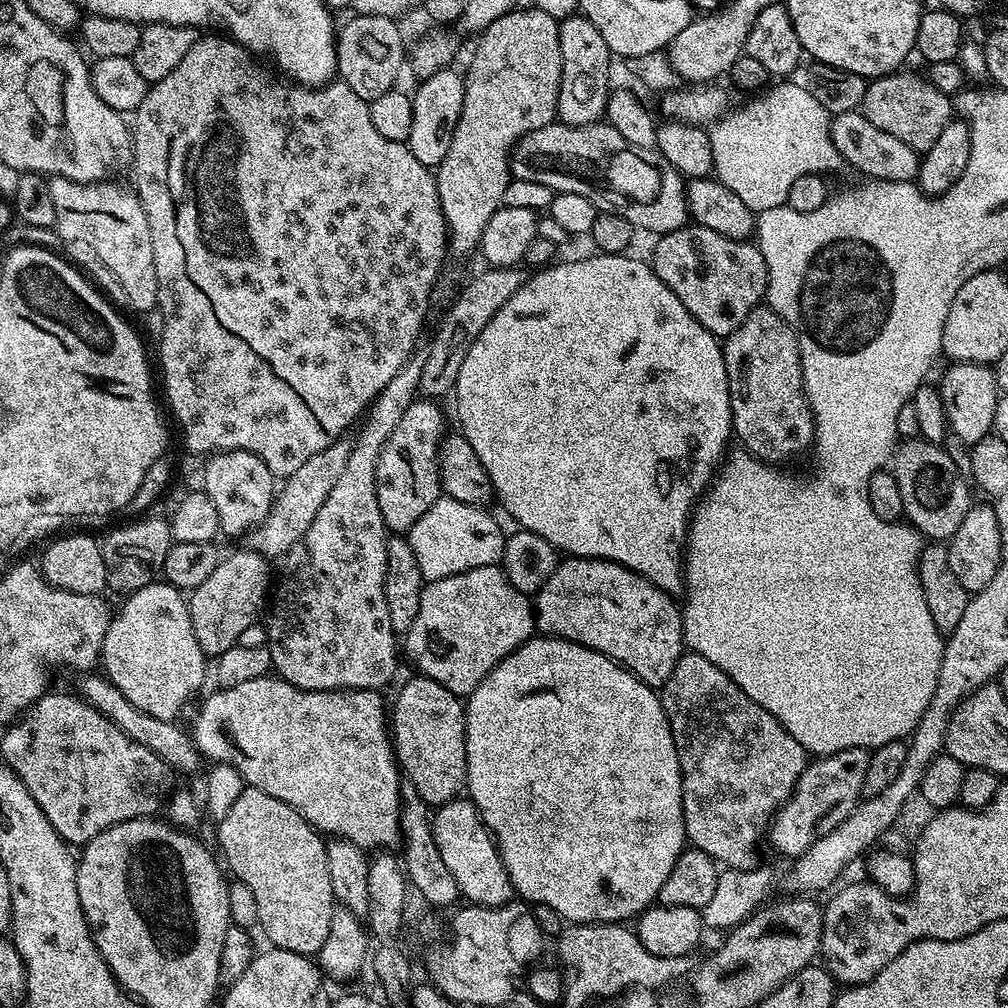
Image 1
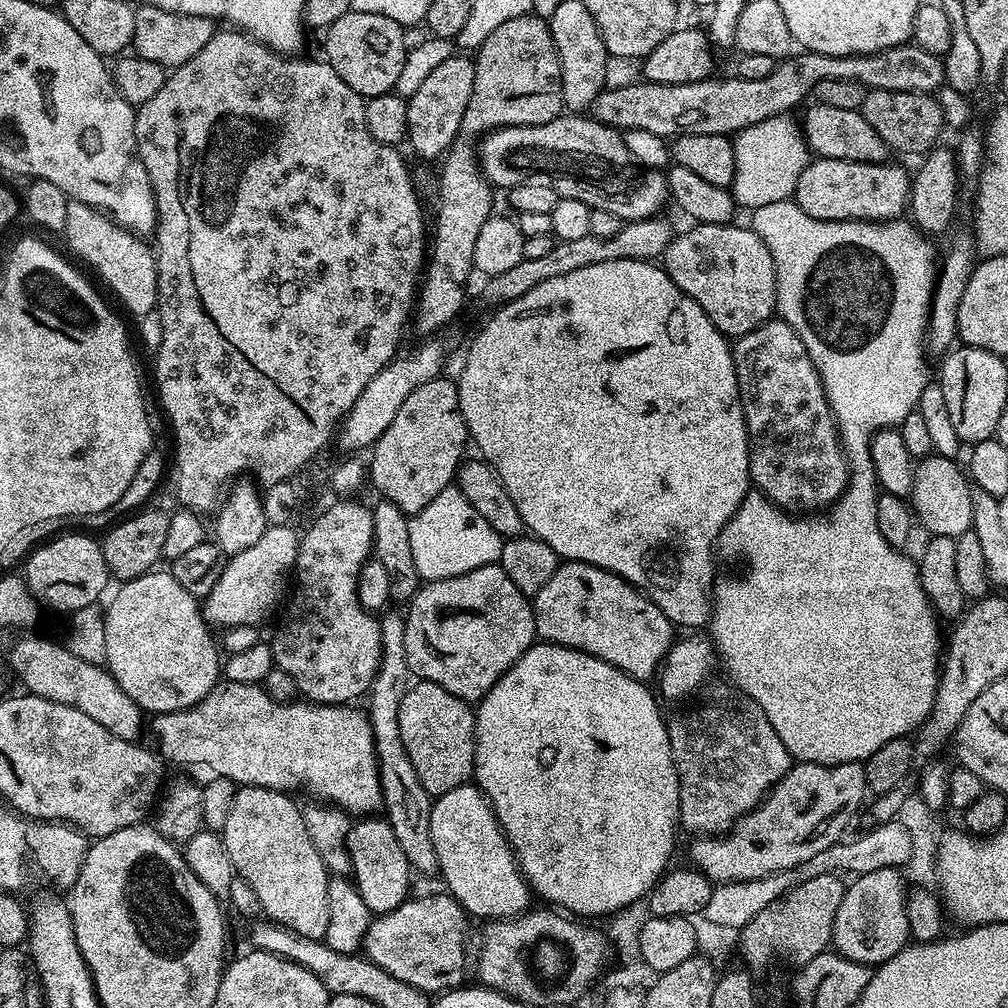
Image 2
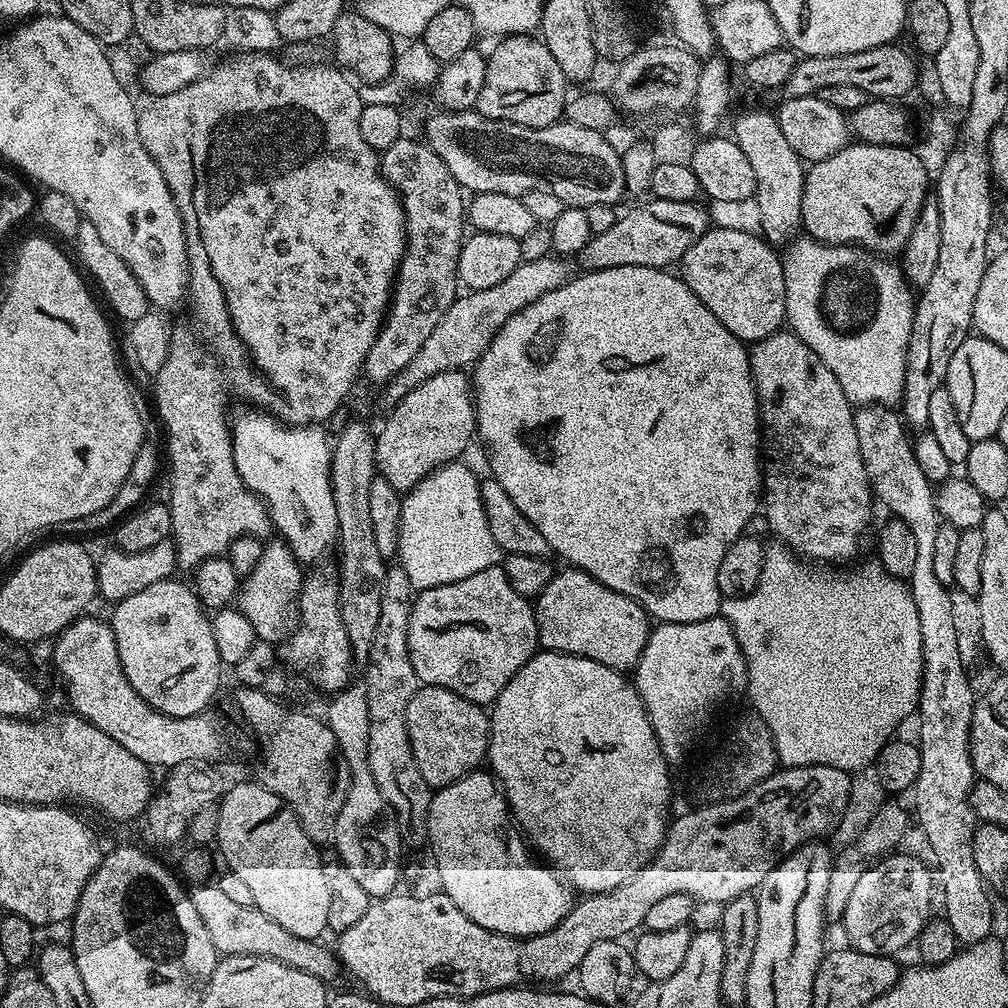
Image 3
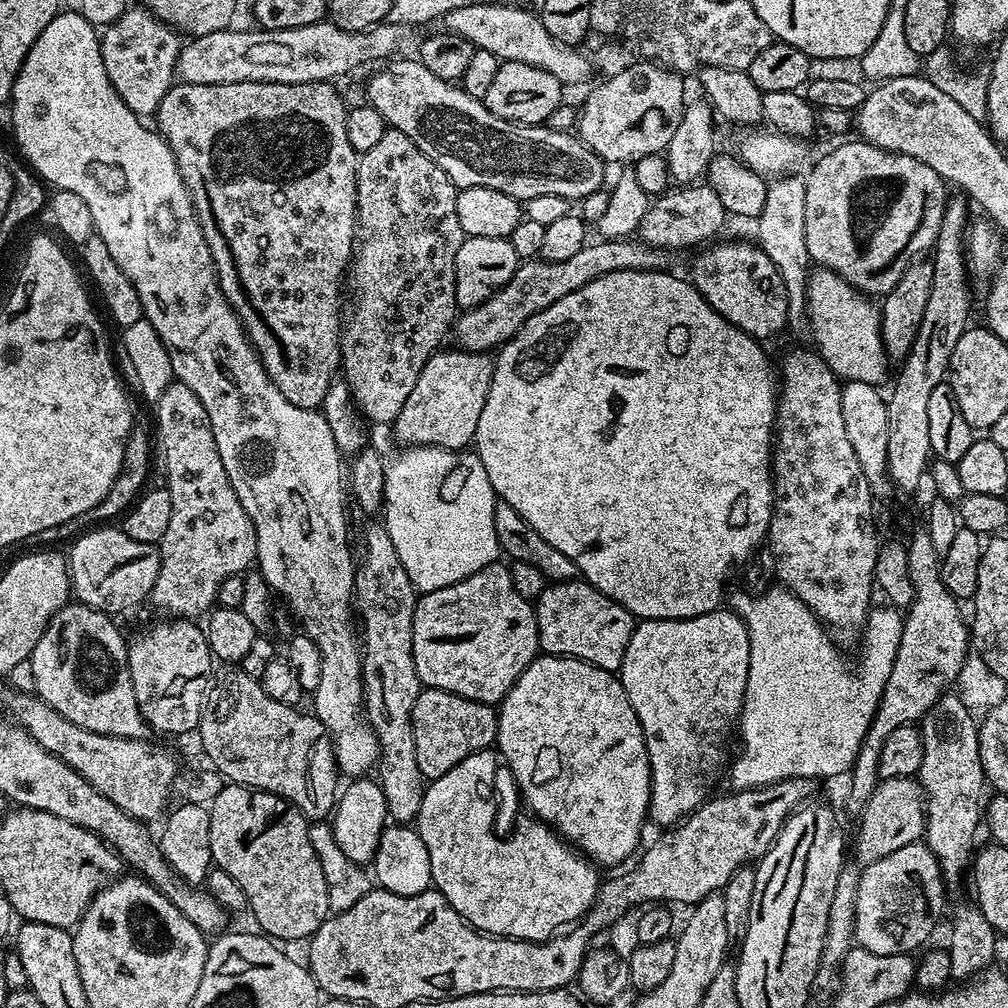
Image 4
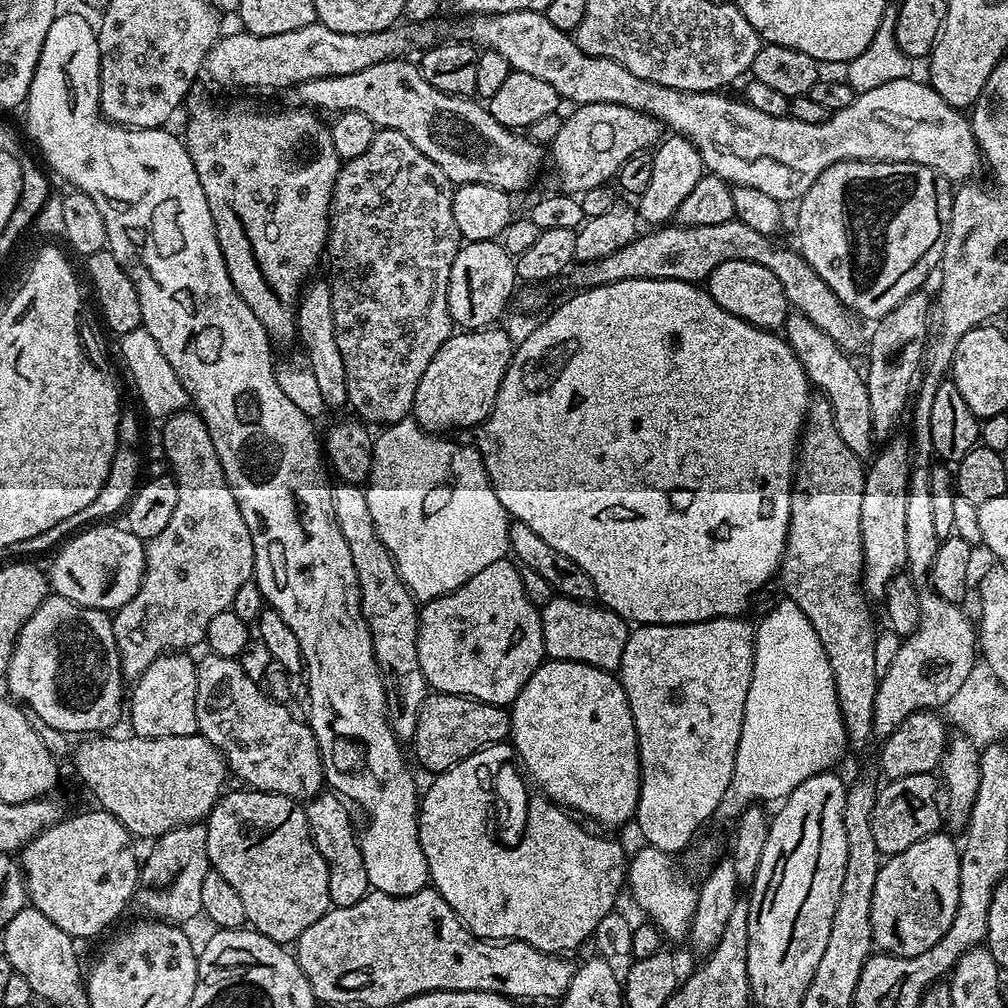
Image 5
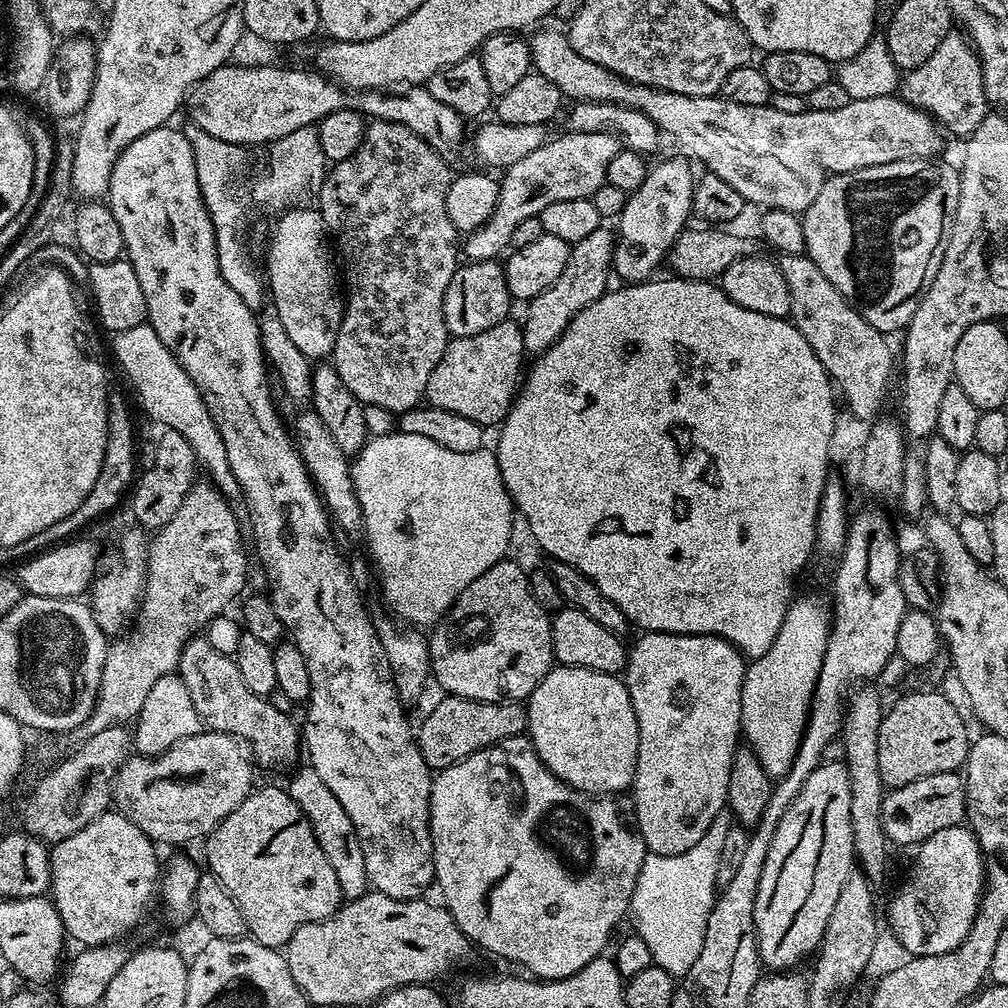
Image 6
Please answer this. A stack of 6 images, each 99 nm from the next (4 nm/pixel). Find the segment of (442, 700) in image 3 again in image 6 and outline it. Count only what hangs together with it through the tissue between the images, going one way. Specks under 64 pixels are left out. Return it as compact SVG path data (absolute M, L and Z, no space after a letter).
M445 695L442 702L418 724L418 743L422 758L433 770L449 768L483 748L499 745L501 740L519 736L526 728L526 708L520 702L467 700Z

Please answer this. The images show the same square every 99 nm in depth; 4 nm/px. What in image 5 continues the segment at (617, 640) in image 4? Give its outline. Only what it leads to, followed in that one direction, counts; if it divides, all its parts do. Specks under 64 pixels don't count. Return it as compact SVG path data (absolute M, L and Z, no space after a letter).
M556 594L549 604L540 608L540 621L547 659L573 660L605 670L619 669L630 628L616 612L596 602L571 600Z

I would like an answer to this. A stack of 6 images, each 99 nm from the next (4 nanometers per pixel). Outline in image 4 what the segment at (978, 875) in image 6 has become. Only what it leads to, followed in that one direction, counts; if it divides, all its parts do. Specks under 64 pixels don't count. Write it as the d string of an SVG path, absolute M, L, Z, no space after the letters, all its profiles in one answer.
M923 842L907 844L902 850L894 850L894 854L886 854L886 858L878 858L878 862L863 865L858 882L856 895L856 917L854 918L855 943L861 948L870 950L874 954L905 954L915 953L919 944L928 940L932 927L936 924L936 908L944 904L946 885L944 877L940 875L940 867Z

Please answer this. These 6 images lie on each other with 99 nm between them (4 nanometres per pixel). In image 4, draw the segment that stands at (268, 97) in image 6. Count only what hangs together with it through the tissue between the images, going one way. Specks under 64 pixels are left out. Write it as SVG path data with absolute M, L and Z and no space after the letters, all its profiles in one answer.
M393 59L385 63L381 72L376 72L368 80L367 103L378 114L382 114L388 128L398 130L430 158L450 178L457 189L470 186L486 186L490 190L502 190L521 202L538 198L538 194L558 194L570 202L578 202L586 194L601 191L604 185L605 161L594 150L581 142L579 135L572 132L555 132L547 126L534 124L514 124L510 120L498 118L484 104L464 92L463 87L430 74L419 59Z

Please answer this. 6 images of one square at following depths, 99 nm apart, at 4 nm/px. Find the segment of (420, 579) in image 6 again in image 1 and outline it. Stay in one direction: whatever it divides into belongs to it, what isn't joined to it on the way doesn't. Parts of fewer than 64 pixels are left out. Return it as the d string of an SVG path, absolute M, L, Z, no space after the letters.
M441 498L418 518L410 533L414 558L418 558L418 570L422 570L425 581L441 580L466 570L474 570L478 566L487 564L499 565L504 554L504 541L506 532L500 529L500 524L484 508L475 508L466 502Z

